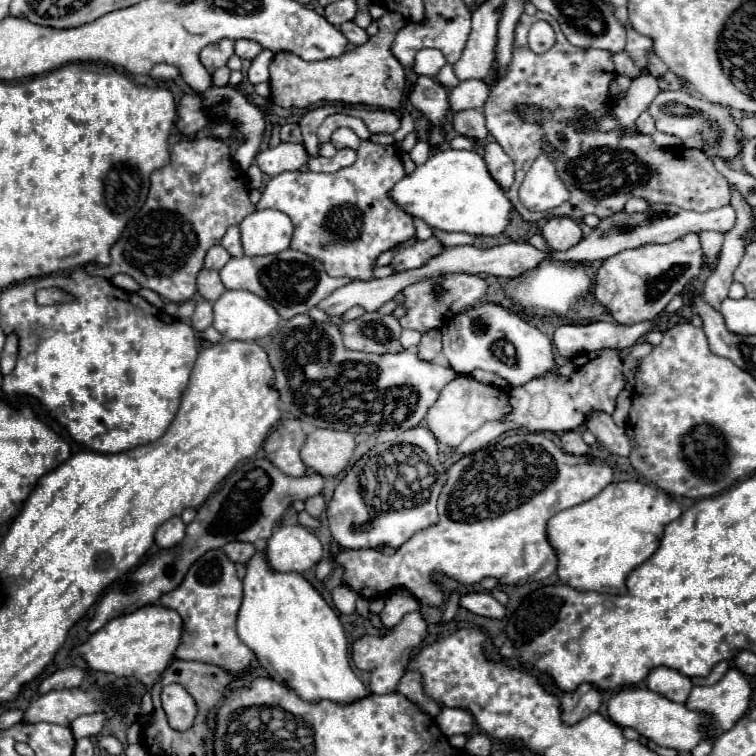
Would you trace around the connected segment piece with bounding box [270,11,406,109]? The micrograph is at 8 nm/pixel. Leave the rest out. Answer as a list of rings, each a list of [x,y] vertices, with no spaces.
[[[388,11],[378,19],[378,33],[368,43],[354,47],[340,57],[324,61],[304,61],[294,53],[280,51],[270,65],[270,101],[280,107],[308,107],[318,101],[342,101],[352,105],[372,105],[384,109],[398,109],[406,85],[402,63],[392,55],[390,47],[396,33],[406,25],[400,13]]]

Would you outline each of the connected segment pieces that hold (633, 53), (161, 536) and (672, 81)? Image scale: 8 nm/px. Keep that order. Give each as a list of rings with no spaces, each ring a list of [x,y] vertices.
[[[628,27],[628,41],[626,41],[626,51],[630,53],[630,57],[634,59],[634,63],[640,69],[646,69],[646,53],[648,49],[652,49],[652,39],[640,35],[638,31],[634,31],[632,27]]]
[[[172,517],[168,519],[166,523],[162,523],[156,531],[156,545],[158,547],[172,547],[172,545],[178,545],[182,539],[184,539],[184,523],[180,517]]]
[[[664,73],[664,77],[658,79],[662,89],[682,89],[682,79],[678,79],[674,73]]]

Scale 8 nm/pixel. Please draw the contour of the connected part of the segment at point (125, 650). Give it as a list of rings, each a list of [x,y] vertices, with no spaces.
[[[154,603],[134,613],[120,615],[108,621],[100,631],[90,635],[88,641],[76,649],[76,653],[82,655],[90,669],[94,671],[112,673],[118,677],[136,677],[142,685],[146,685],[146,693],[142,695],[140,703],[140,715],[150,715],[152,713],[150,689],[156,683],[156,679],[164,673],[168,663],[174,659],[182,633],[184,633],[182,617],[174,609]]]

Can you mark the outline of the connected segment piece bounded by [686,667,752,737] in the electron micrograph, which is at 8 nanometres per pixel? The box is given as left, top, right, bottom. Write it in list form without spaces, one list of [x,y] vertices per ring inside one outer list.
[[[730,667],[728,673],[714,685],[700,685],[692,689],[686,705],[694,711],[706,711],[714,719],[714,737],[732,729],[732,725],[746,713],[752,687],[746,677]]]

